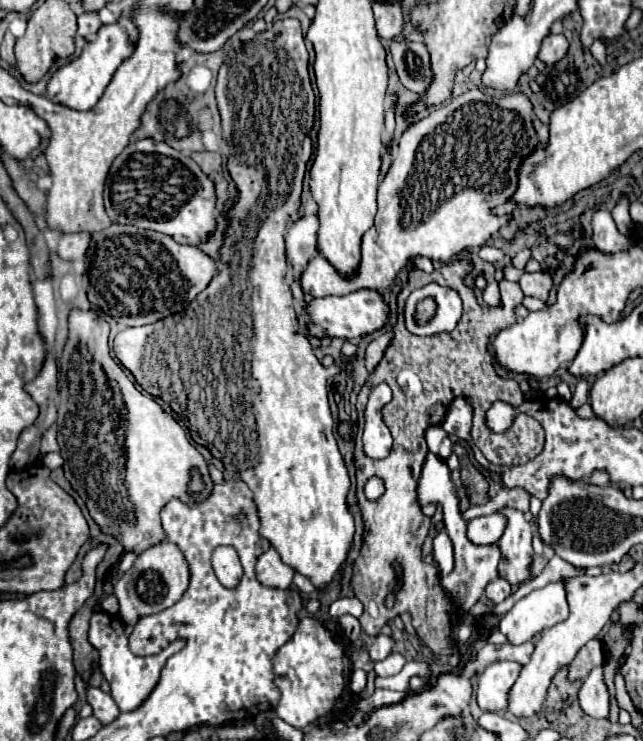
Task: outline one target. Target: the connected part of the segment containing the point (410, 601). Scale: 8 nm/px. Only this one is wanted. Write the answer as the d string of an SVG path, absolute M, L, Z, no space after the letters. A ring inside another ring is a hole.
M454 261L454 263L440 265L434 273L424 273L420 269L414 269L408 273L408 285L398 295L398 323L394 327L392 345L386 349L384 359L374 369L374 373L370 375L370 379L362 387L362 391L358 393L356 403L358 432L354 439L354 464L356 465L356 479L358 479L356 495L358 495L358 503L360 503L360 511L362 511L362 521L364 521L364 543L362 543L362 549L360 549L354 565L352 565L352 583L350 585L352 585L354 595L362 601L364 607L362 617L360 617L360 625L362 625L362 631L366 635L376 636L396 615L402 615L408 611L412 618L413 627L418 633L418 637L422 639L422 643L438 655L452 655L454 653L454 645L450 639L452 609L450 609L448 597L440 589L440 581L436 583L436 579L440 577L436 567L426 565L420 557L420 547L422 547L426 533L428 533L428 527L430 527L430 519L424 517L424 513L420 511L418 493L416 493L420 471L422 471L422 465L424 465L426 455L428 455L424 429L428 425L442 423L446 409L452 403L452 397L466 395L472 401L473 425L471 435L473 441L490 463L494 463L494 465L528 463L532 457L536 457L540 453L540 449L544 445L544 431L542 431L540 423L536 419L528 417L527 414L517 415L512 426L503 434L496 434L486 427L486 411L492 407L492 403L504 401L504 403L518 407L524 401L522 391L514 379L502 379L496 375L494 357L492 357L492 353L488 353L490 337L516 323L514 309L522 303L524 293L522 293L518 282L503 279L499 283L502 305L499 307L482 307L476 303L474 293L462 281L468 269L470 269L468 261ZM428 283L446 285L446 287L454 289L462 299L462 307L464 307L462 319L458 321L454 333L450 333L450 335L436 333L432 337L420 337L420 335L410 333L404 325L404 303L406 303L408 295L414 289L420 289ZM402 369L412 371L420 379L422 391L410 395L398 385L396 377ZM378 383L386 383L392 389L392 401L382 407L382 417L384 417L384 423L394 437L394 445L392 445L390 455L382 461L370 459L368 455L365 455L361 440L366 401ZM372 475L378 475L386 485L386 493L376 503L370 503L364 497L362 487L360 487ZM395 561L402 569L400 571L400 585L396 589L394 605L392 605L392 609L388 609L382 597L386 597L386 593L394 587L394 569L390 567L390 571L386 573L386 585L382 587L384 593L381 593L381 579L384 578L385 562L391 564Z

